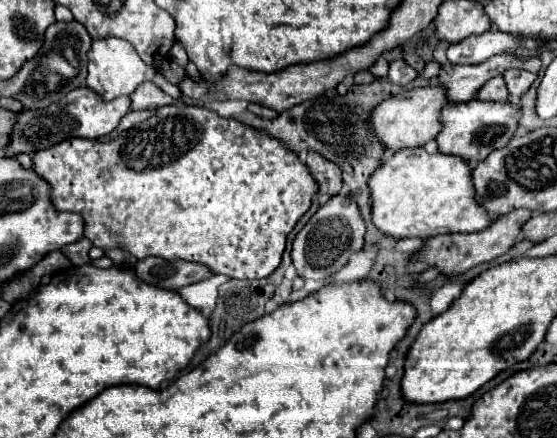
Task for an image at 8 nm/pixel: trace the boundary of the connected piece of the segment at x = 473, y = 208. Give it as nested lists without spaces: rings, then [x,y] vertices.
[[[414,147],[414,149],[402,149],[394,155],[390,155],[370,177],[368,185],[372,191],[372,219],[374,225],[396,237],[436,237],[442,233],[474,233],[478,229],[486,229],[490,221],[496,221],[498,217],[490,217],[478,201],[474,201],[474,187],[470,185],[470,165],[454,155],[446,153],[434,153],[430,155],[424,147]]]

